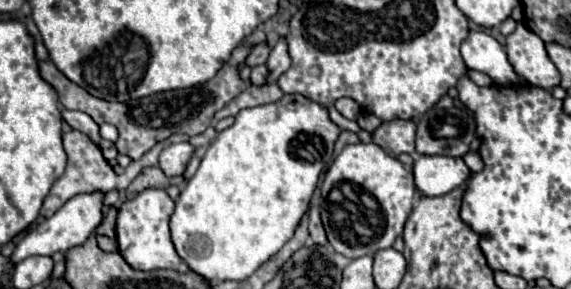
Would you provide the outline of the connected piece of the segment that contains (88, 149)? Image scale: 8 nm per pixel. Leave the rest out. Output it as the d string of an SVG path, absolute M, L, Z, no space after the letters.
M70 130L62 136L62 140L64 140L64 150L66 150L66 156L68 156L68 164L66 164L66 172L54 182L52 190L44 198L44 204L42 204L42 210L40 210L40 214L44 218L50 218L56 210L60 210L76 194L90 192L90 190L102 190L102 192L110 192L114 188L124 190L132 182L132 178L126 178L126 174L118 176L112 170L108 160L102 156L102 150L86 134L82 134L78 130Z

